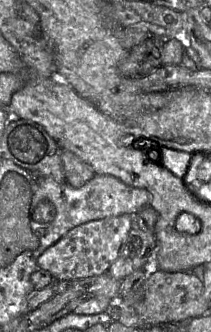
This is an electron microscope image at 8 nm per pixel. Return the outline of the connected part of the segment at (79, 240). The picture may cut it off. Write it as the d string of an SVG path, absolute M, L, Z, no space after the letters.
M123 214L93 220L71 229L48 247L37 259L37 266L48 271L56 281L76 280L101 275L117 259L123 243L134 223L134 216Z

